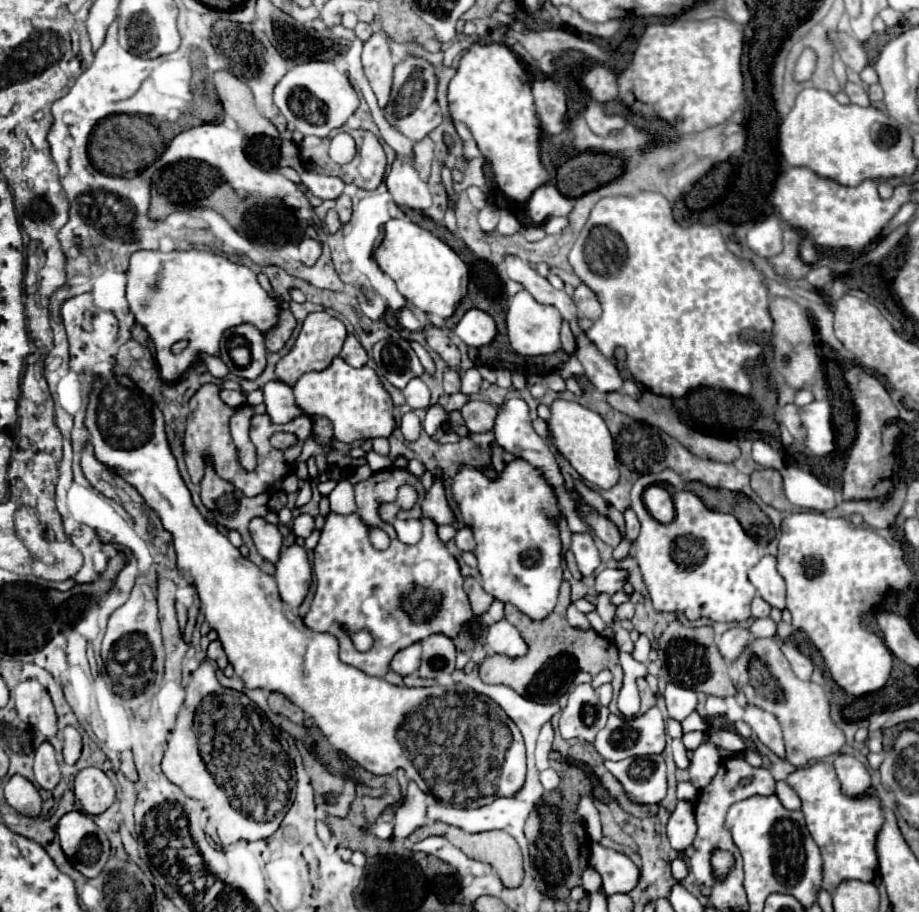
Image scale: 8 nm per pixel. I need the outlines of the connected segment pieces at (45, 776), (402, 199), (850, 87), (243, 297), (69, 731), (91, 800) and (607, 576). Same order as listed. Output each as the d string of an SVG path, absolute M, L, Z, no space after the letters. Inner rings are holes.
M50 742L40 744L34 760L34 778L44 790L54 790L60 780L60 768L56 762L56 754Z
M396 160L386 176L386 186L396 204L408 206L412 210L428 210L432 206L432 196L426 182L420 180L416 168L408 162Z
M846 82L844 84L844 94L858 106L870 106L868 102L868 96L866 96L866 90L858 84L852 84L852 82Z
M138 250L130 258L128 268L128 284L126 284L126 298L130 304L130 312L134 314L136 322L150 334L154 348L156 348L156 362L160 376L166 382L178 382L194 362L202 362L202 354L218 356L220 354L220 336L224 330L234 328L238 324L252 324L262 334L270 332L280 322L280 304L282 296L270 296L256 280L256 274L244 266L236 264L220 254L208 250L172 250L172 252L158 252L158 250ZM176 340L186 340L186 346L180 354L172 354L172 344Z
M72 726L64 728L64 742L62 742L64 762L66 764L76 764L80 760L80 750L82 750L80 732L76 728L72 728Z
M84 768L76 774L76 798L88 814L102 814L114 802L114 784L100 768Z
M616 568L616 570L602 570L596 576L594 588L596 588L598 594L602 594L602 592L616 594L622 588L622 584L626 582L626 578L628 578L628 574L624 570L620 570L620 568Z

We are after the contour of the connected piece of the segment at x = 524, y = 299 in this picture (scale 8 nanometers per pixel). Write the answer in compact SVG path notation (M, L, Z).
M520 290L516 296L510 298L506 324L510 346L522 356L540 356L560 350L560 326L562 326L560 312L554 306L538 304L526 290Z

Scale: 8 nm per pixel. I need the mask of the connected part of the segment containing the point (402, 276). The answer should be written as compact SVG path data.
M396 218L386 222L386 234L382 244L374 250L378 266L396 282L400 294L418 310L432 314L434 318L448 318L466 296L468 268L462 258L432 232L420 228L410 218Z

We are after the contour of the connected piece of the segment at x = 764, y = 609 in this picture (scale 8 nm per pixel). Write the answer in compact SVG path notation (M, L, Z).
M756 596L756 598L752 600L752 616L754 616L754 618L768 618L770 610L772 610L772 608L770 608L760 596Z

